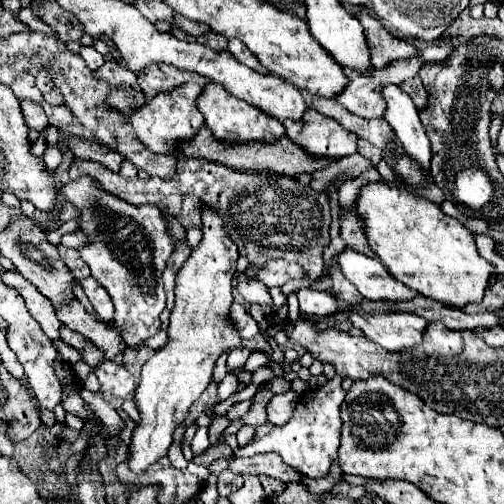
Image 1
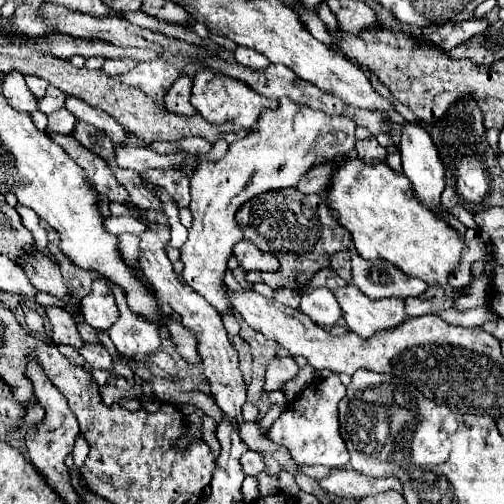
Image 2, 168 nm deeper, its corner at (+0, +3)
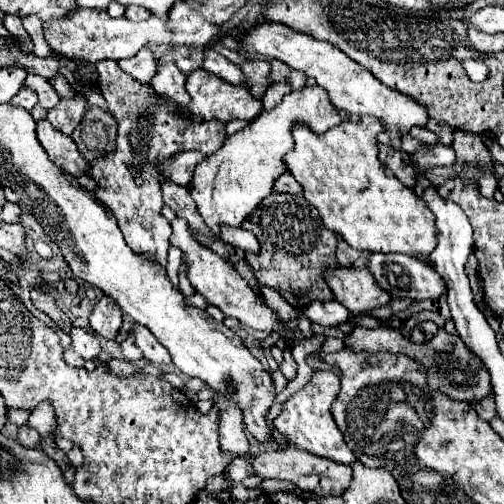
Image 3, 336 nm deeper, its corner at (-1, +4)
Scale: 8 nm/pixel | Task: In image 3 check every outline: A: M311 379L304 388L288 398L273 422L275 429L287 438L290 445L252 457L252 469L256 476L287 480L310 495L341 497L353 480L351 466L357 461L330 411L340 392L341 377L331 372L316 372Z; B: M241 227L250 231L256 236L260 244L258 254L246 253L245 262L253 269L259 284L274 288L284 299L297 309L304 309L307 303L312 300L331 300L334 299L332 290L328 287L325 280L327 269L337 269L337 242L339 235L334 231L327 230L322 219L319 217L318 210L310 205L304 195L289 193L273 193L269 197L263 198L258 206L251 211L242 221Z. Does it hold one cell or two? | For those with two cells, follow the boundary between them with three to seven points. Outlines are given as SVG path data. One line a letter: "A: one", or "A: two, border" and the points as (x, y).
A: two, border (290, 445), (303, 449), (315, 456), (325, 457), (350, 466)
B: one

